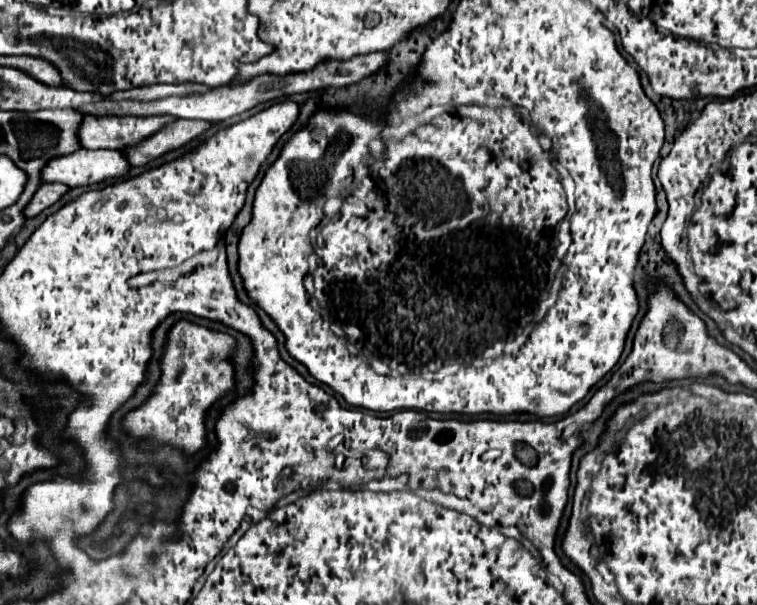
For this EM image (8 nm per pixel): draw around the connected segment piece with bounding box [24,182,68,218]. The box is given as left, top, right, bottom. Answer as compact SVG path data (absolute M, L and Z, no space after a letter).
M44 182L38 188L38 192L34 194L32 202L26 206L26 210L24 210L26 218L38 216L42 210L50 208L52 204L56 204L66 192L68 192L68 186L64 186L64 184L48 184L48 182Z

